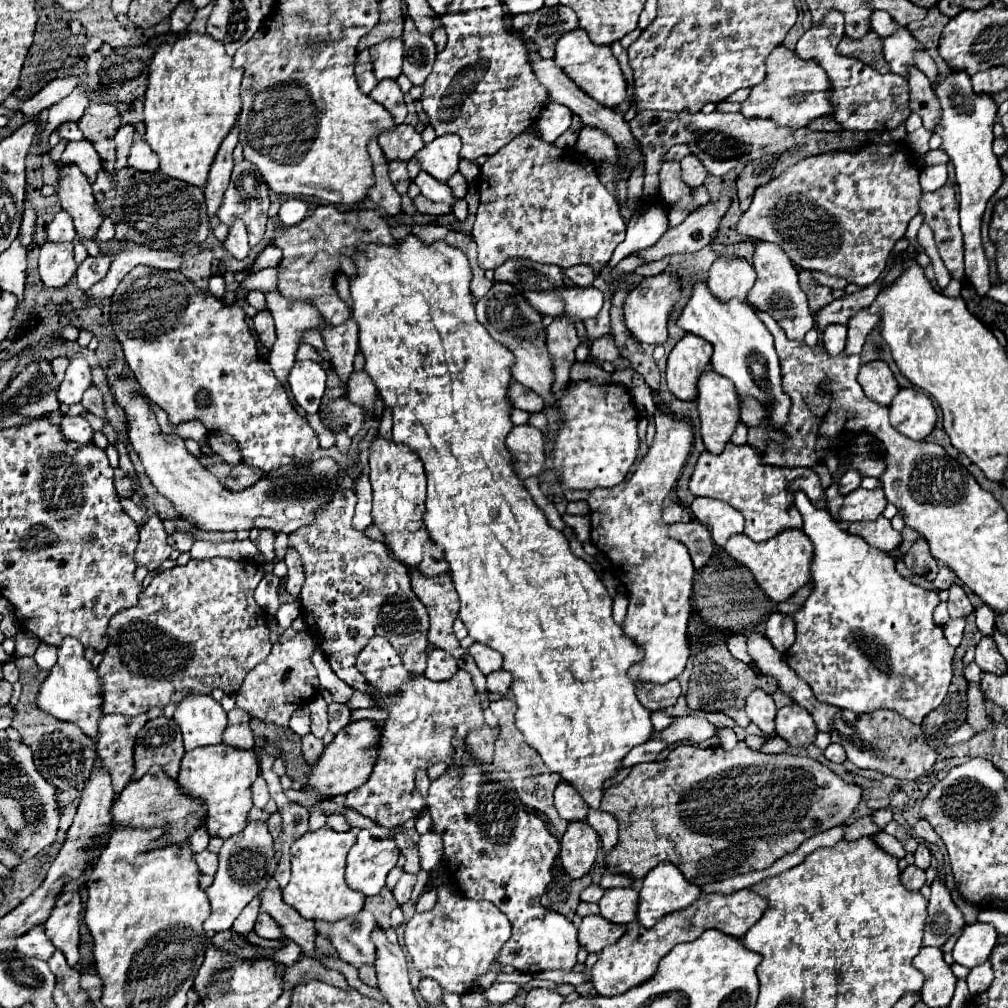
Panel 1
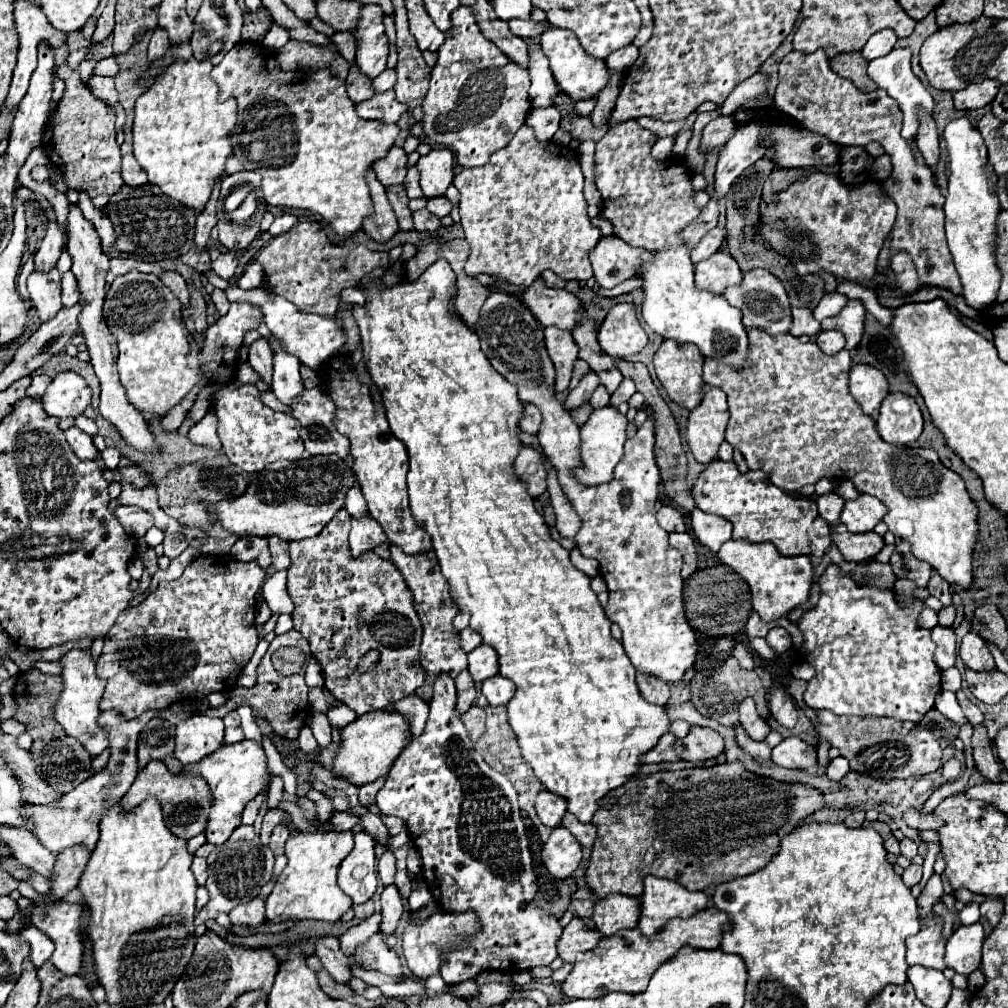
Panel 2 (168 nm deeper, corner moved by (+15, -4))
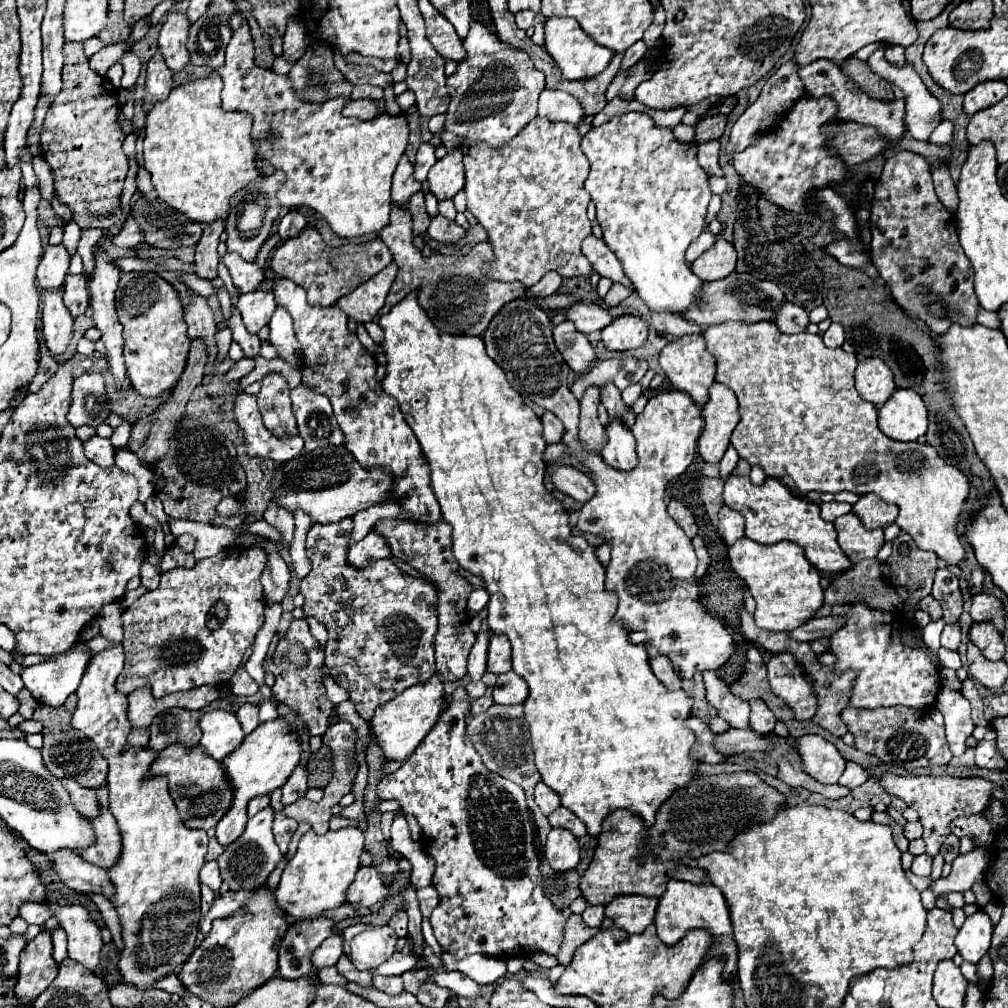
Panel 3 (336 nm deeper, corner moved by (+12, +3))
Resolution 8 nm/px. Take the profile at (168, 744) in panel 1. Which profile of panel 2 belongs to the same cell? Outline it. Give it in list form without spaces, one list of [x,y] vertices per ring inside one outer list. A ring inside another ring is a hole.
[[[153,718],[139,738],[139,768],[145,768],[151,760],[161,760],[167,764],[169,772],[177,774],[183,764],[173,756],[175,750],[175,726],[165,718]]]

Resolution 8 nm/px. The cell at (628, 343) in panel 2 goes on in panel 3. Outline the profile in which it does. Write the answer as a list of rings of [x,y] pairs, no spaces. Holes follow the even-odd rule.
[[[620,315],[602,329],[602,341],[610,351],[630,351],[644,345],[648,323],[636,315]]]

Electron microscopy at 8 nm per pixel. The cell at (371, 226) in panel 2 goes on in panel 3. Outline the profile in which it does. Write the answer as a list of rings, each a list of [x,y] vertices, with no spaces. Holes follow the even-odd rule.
[[[392,205],[392,215],[388,227],[382,227],[378,237],[388,245],[398,265],[398,275],[392,283],[392,291],[418,291],[420,305],[426,309],[434,325],[442,331],[454,335],[482,335],[490,319],[500,311],[500,307],[512,299],[524,295],[522,283],[504,283],[488,279],[480,273],[480,263],[492,259],[492,247],[488,241],[478,243],[468,255],[440,255],[432,253],[424,257],[412,245],[412,221],[406,207]]]

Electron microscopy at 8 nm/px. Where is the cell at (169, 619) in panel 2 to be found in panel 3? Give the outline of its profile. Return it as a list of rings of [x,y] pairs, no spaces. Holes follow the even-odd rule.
[[[230,547],[230,549],[224,549],[220,551],[218,555],[214,557],[206,557],[206,559],[200,559],[196,561],[196,565],[192,569],[170,569],[166,573],[160,575],[160,585],[154,589],[154,591],[146,591],[138,601],[134,601],[122,615],[122,627],[124,627],[124,641],[122,641],[122,647],[124,647],[124,653],[126,653],[126,663],[124,663],[124,669],[116,681],[116,689],[124,695],[132,693],[134,689],[140,689],[140,687],[150,687],[152,695],[154,697],[164,697],[164,695],[170,695],[170,693],[176,693],[176,691],[184,691],[184,689],[194,689],[194,687],[202,687],[202,685],[216,685],[216,687],[224,687],[230,683],[234,671],[238,669],[238,665],[242,663],[242,657],[244,653],[248,651],[250,643],[254,641],[254,635],[258,631],[258,627],[264,623],[264,593],[262,593],[262,585],[260,585],[260,573],[262,569],[266,567],[266,553],[260,549],[260,547]]]

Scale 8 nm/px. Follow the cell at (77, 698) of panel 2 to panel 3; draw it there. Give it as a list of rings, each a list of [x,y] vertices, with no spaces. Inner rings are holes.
[[[114,603],[104,607],[98,615],[100,635],[112,641],[112,647],[94,655],[92,663],[88,663],[88,671],[84,671],[76,691],[78,703],[72,715],[72,727],[90,737],[110,765],[110,811],[116,817],[122,835],[120,859],[116,865],[106,869],[114,885],[114,895],[110,901],[118,911],[124,943],[118,971],[124,983],[144,991],[158,979],[180,971],[194,951],[200,921],[198,871],[204,863],[208,835],[206,831],[192,831],[184,827],[164,777],[154,777],[142,783],[142,777],[156,755],[152,751],[144,751],[142,747],[126,747],[126,737],[132,731],[126,717],[128,699],[126,695],[116,693],[114,687],[124,665],[124,651],[120,645],[122,611],[124,607]]]

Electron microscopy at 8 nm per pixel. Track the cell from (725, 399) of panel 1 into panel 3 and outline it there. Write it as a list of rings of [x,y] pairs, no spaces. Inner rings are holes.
[[[714,383],[710,401],[702,407],[704,429],[698,439],[698,453],[708,463],[718,463],[730,443],[730,435],[738,423],[738,401],[732,389]]]

